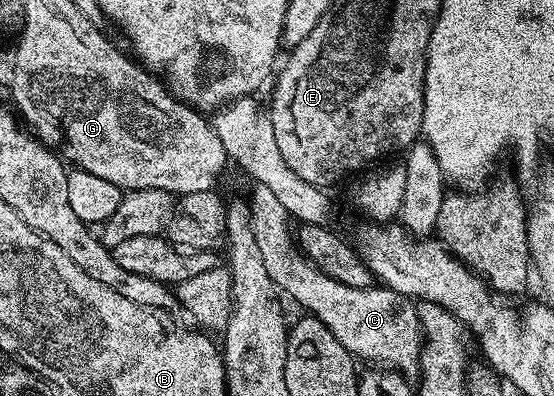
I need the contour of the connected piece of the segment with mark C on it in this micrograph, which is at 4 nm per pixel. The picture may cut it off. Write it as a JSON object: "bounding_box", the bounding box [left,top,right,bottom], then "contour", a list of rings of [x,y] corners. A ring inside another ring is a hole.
{"bounding_box":[251,186,422,377],"contour":[[[257,186],[254,189],[253,196],[251,195],[251,226],[266,277],[274,285],[277,283],[295,303],[302,304],[306,313],[323,321],[327,330],[331,330],[331,334],[335,334],[335,338],[354,357],[378,360],[381,363],[378,365],[388,366],[406,377],[416,377],[422,342],[417,304],[394,288],[352,288],[316,268],[305,257],[305,253],[295,246],[294,229],[289,229],[291,217],[287,210],[283,210],[279,198],[275,198],[275,194],[266,188]]]}

